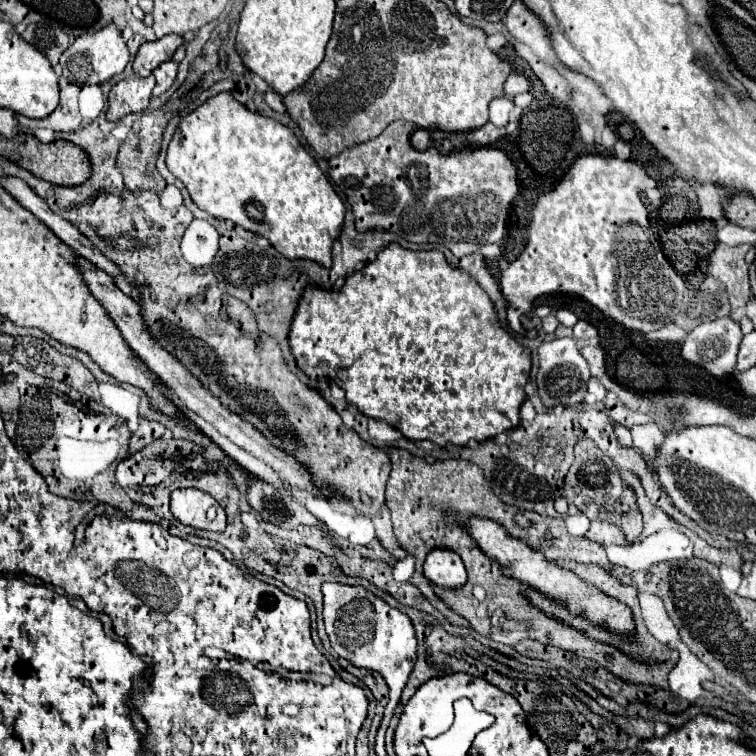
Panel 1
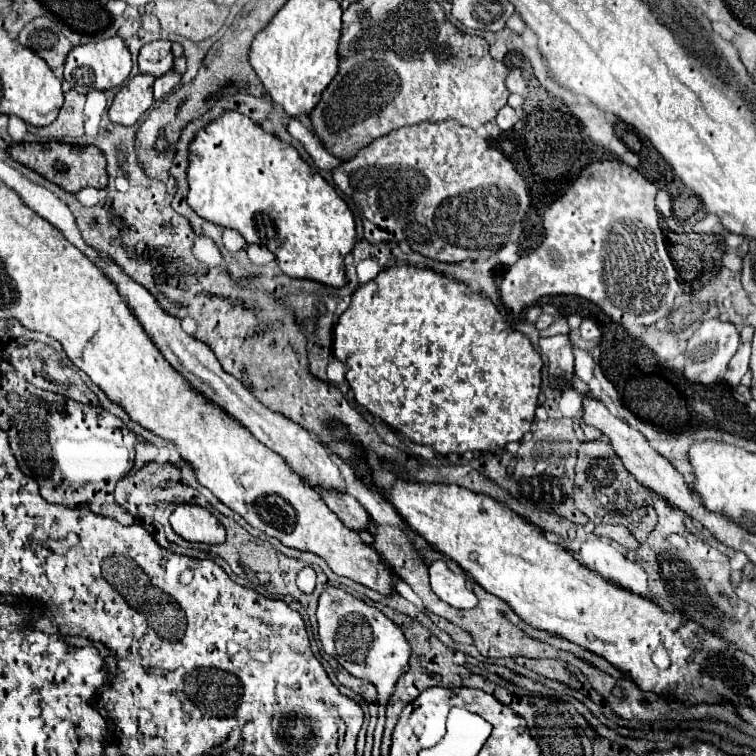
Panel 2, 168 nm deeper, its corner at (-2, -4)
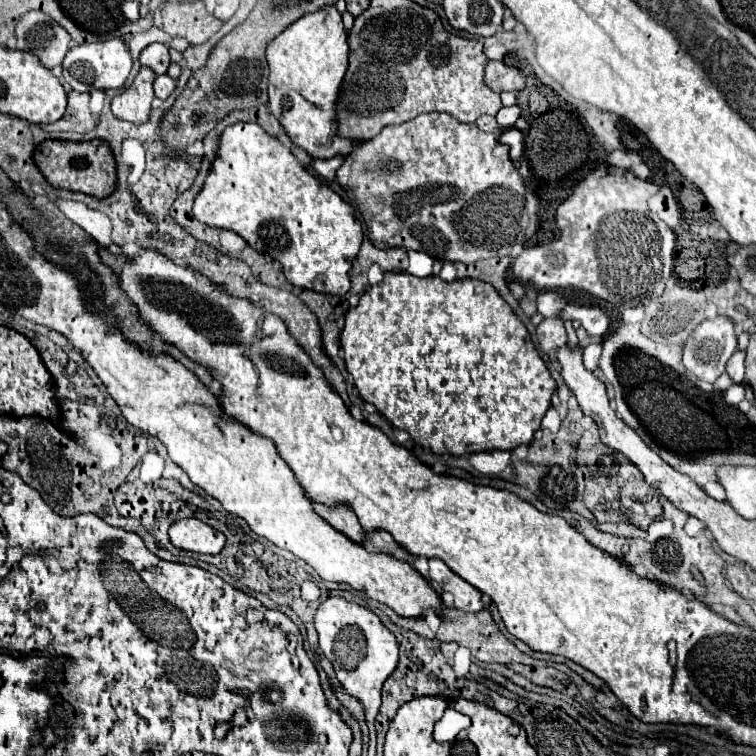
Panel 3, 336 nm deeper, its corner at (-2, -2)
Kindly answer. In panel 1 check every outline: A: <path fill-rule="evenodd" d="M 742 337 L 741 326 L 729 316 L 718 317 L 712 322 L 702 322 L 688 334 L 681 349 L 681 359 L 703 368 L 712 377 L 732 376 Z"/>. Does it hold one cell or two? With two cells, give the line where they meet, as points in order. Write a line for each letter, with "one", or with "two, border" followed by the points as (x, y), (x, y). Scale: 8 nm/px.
A: one

